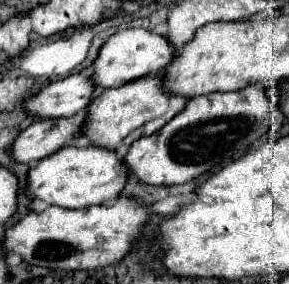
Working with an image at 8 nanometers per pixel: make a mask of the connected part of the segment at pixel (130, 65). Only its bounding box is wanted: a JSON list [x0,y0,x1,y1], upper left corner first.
[91,28,173,88]

